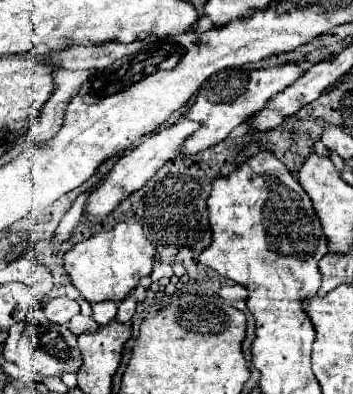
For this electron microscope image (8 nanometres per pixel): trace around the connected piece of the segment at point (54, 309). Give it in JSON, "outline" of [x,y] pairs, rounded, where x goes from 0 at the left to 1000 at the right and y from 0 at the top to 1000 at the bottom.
{"outline":[[[167,751],[167,756],[150,756],[139,761],[139,772],[127,777],[127,802],[139,817],[150,822],[195,822],[195,812],[224,797],[224,772],[190,751]]]}

